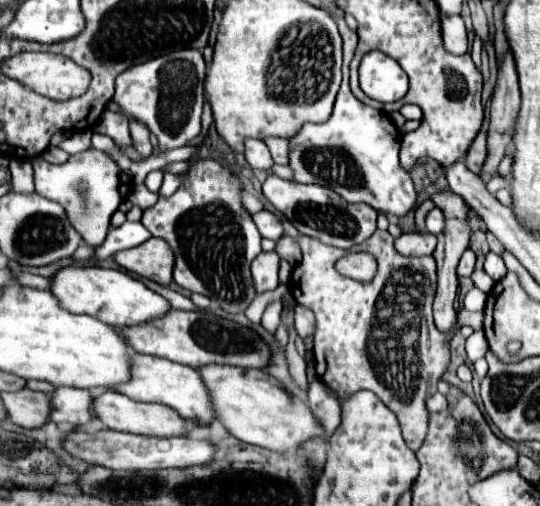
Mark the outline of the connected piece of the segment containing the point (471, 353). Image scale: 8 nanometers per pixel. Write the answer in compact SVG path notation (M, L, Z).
M478 330L470 338L466 338L466 352L472 362L476 362L478 358L484 358L486 350L488 350L488 342L486 342L486 336L482 330Z

